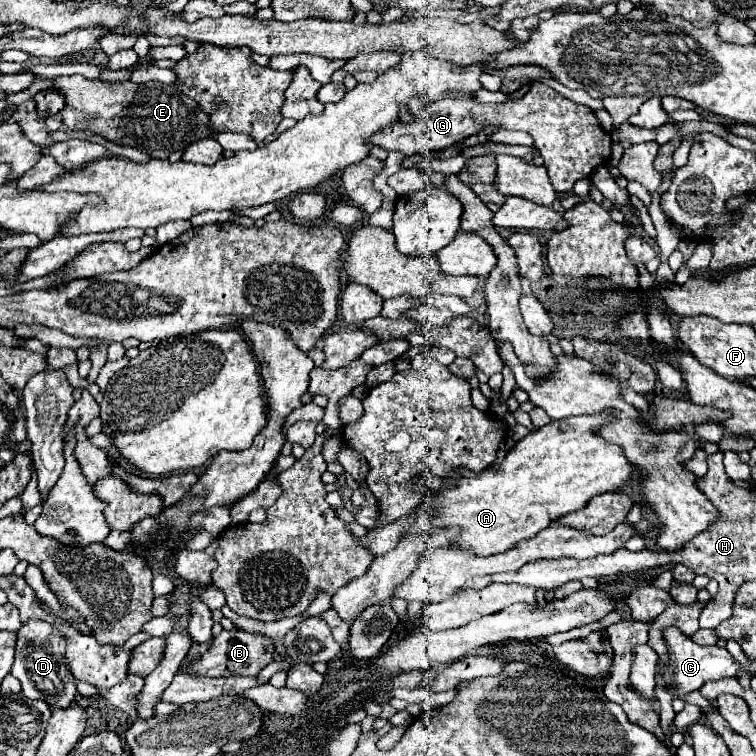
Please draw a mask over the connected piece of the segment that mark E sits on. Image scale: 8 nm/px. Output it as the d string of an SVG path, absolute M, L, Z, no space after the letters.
M84 76L54 78L48 90L64 96L66 104L60 110L64 126L70 130L88 130L102 134L122 146L132 146L146 152L150 158L166 160L172 150L186 150L192 142L212 138L208 112L170 84L134 84L134 82L92 82Z

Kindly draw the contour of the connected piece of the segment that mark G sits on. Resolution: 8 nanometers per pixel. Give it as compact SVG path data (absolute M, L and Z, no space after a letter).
M540 80L532 82L530 90L514 102L508 100L502 104L480 104L476 100L456 98L430 102L418 112L418 116L412 116L410 124L398 120L392 126L380 130L380 134L374 134L374 138L368 138L368 144L380 146L388 152L402 152L404 156L428 154L462 144L468 136L478 134L486 126L528 132L534 138L534 146L544 158L550 182L558 192L572 190L574 182L588 178L592 170L606 164L610 158L610 134L600 128L596 114L588 106L574 104L572 100L560 96Z

